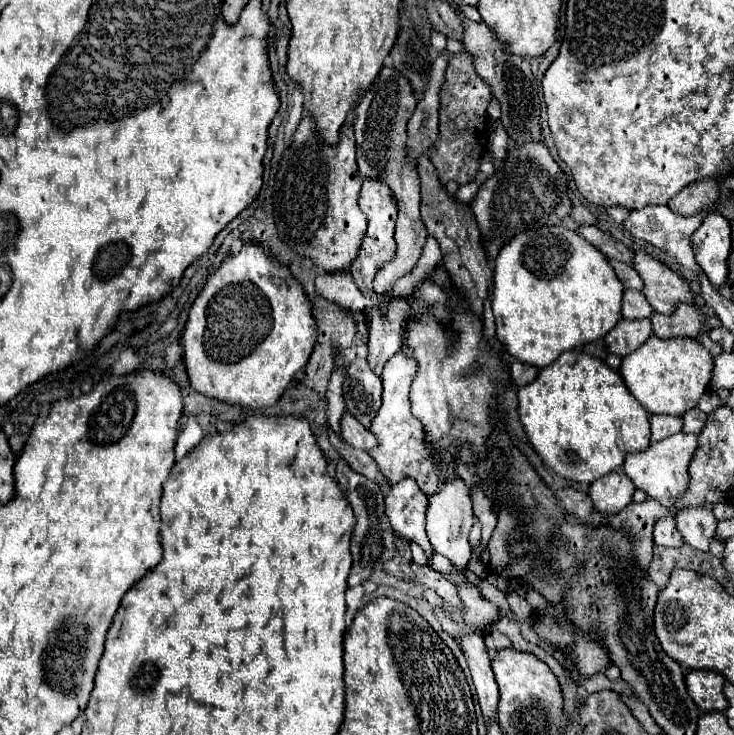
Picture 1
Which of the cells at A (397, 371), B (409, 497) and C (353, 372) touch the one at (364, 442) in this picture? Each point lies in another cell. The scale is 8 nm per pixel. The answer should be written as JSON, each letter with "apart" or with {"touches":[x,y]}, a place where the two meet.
{"A":{"touches":[375,438]},"B":"apart","C":{"touches":[357,419]}}

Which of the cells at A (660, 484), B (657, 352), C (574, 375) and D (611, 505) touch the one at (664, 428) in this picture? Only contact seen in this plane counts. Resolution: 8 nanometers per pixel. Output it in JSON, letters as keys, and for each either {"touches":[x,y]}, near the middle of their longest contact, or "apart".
{"A":{"touches":[667,437]},"B":{"touches":[667,414]},"C":{"touches":[650,428]},"D":"apart"}

